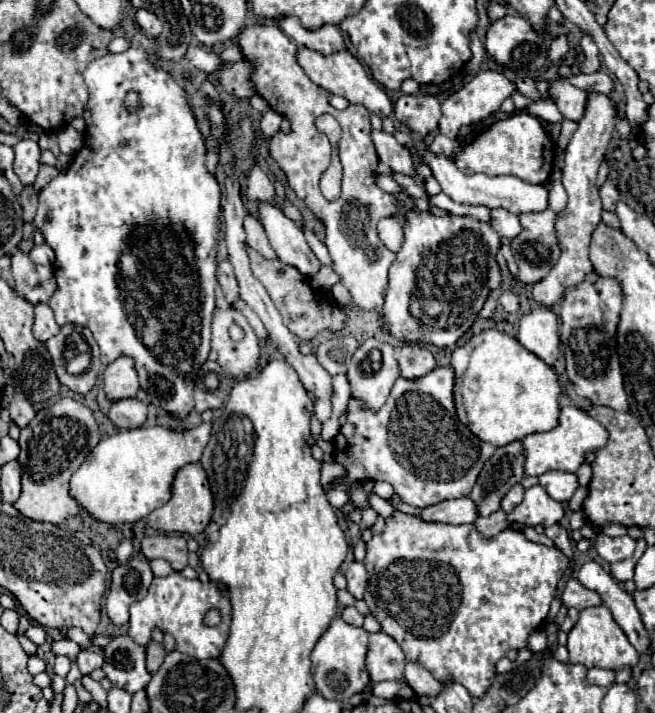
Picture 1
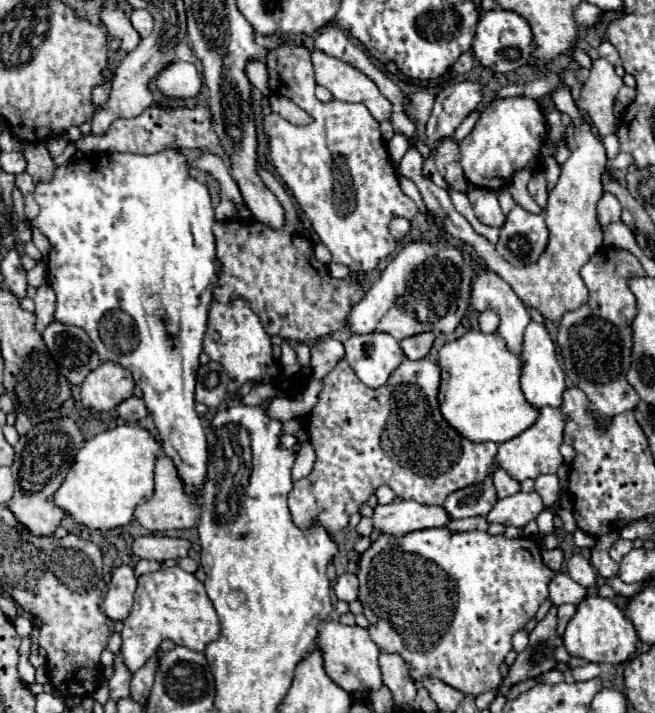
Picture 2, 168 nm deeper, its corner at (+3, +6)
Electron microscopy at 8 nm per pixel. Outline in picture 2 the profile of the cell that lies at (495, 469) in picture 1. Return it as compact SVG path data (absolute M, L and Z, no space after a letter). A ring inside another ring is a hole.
M491 474L485 482L461 488L447 496L443 502L443 510L449 514L451 520L457 518L469 518L469 516L487 516L493 504L497 502L497 492L493 488Z

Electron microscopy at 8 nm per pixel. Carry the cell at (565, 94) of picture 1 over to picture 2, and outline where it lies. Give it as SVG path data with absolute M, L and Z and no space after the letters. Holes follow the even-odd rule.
M605 58L593 60L591 76L583 84L577 106L589 112L601 136L613 134L617 130L617 118L613 116L613 102L621 86L623 80L615 74L613 64L609 64Z

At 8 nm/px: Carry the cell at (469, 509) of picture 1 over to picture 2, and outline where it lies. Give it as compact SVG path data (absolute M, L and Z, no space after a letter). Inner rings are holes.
M395 500L377 506L373 514L373 528L389 536L405 536L423 528L447 526L449 516L441 506L423 506L415 500Z

